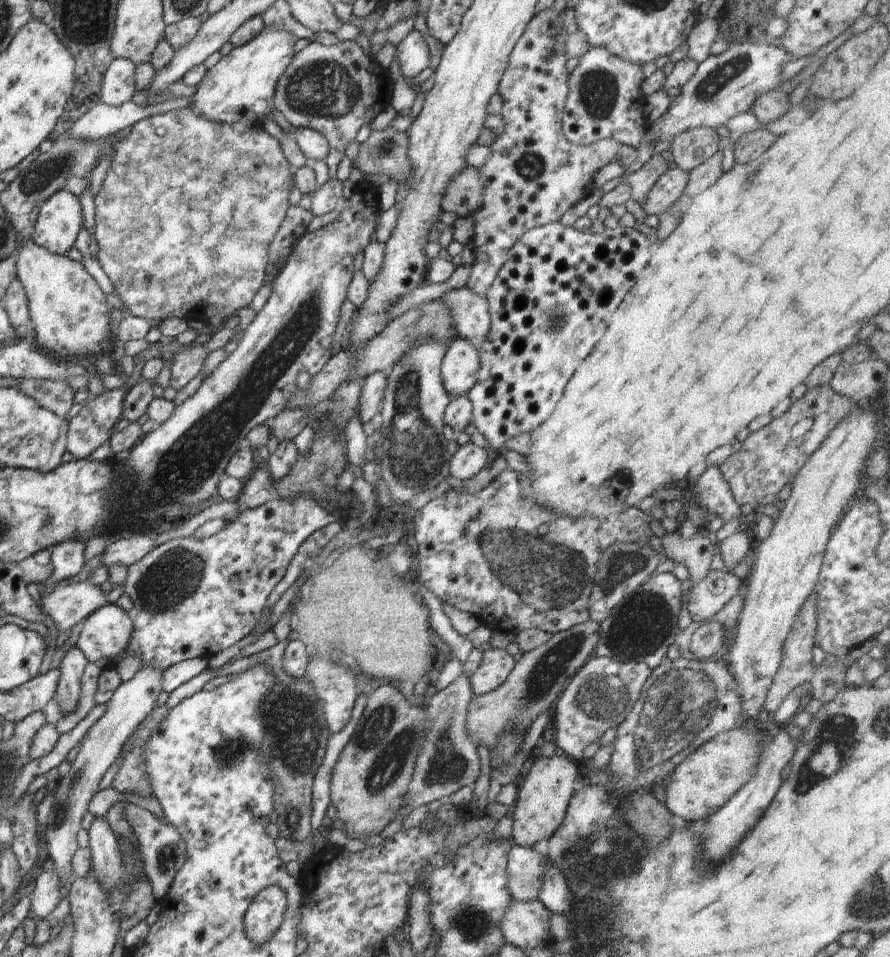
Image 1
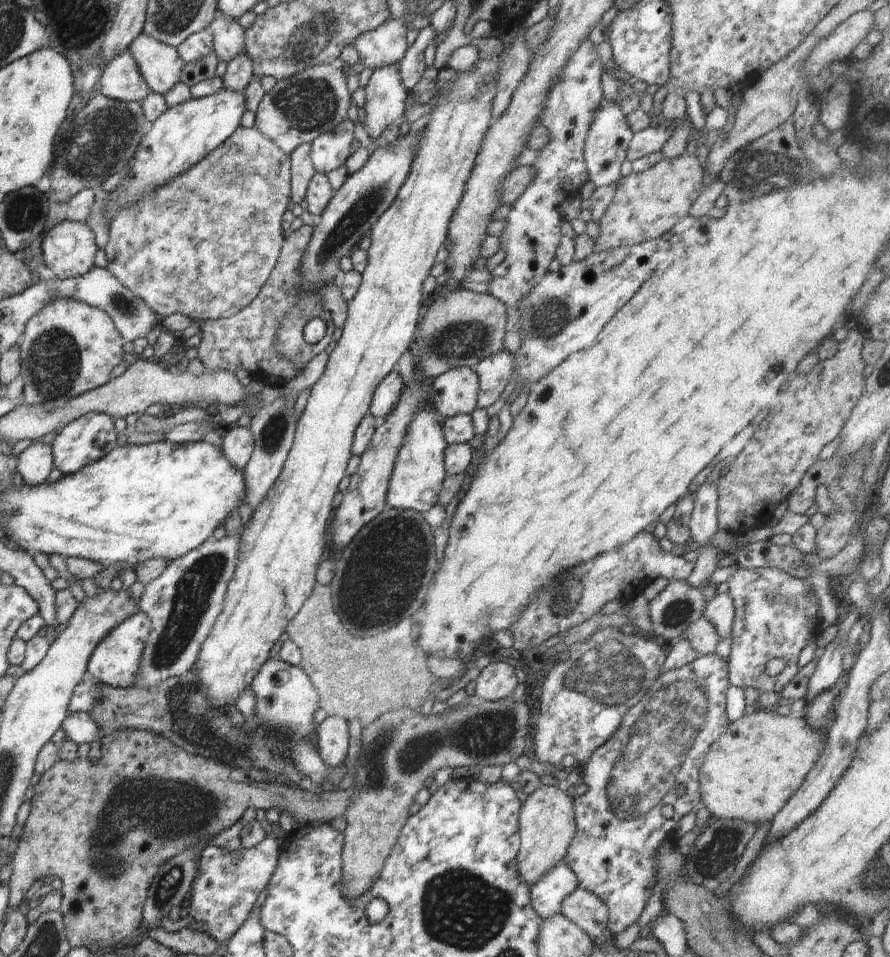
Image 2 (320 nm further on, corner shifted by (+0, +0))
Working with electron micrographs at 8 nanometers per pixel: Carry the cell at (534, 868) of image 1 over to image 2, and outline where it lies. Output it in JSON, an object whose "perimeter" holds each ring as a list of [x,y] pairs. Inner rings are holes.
{"perimeter":[[[562,861],[528,890],[534,910],[544,920],[561,913],[562,901],[578,887],[576,875]]]}

